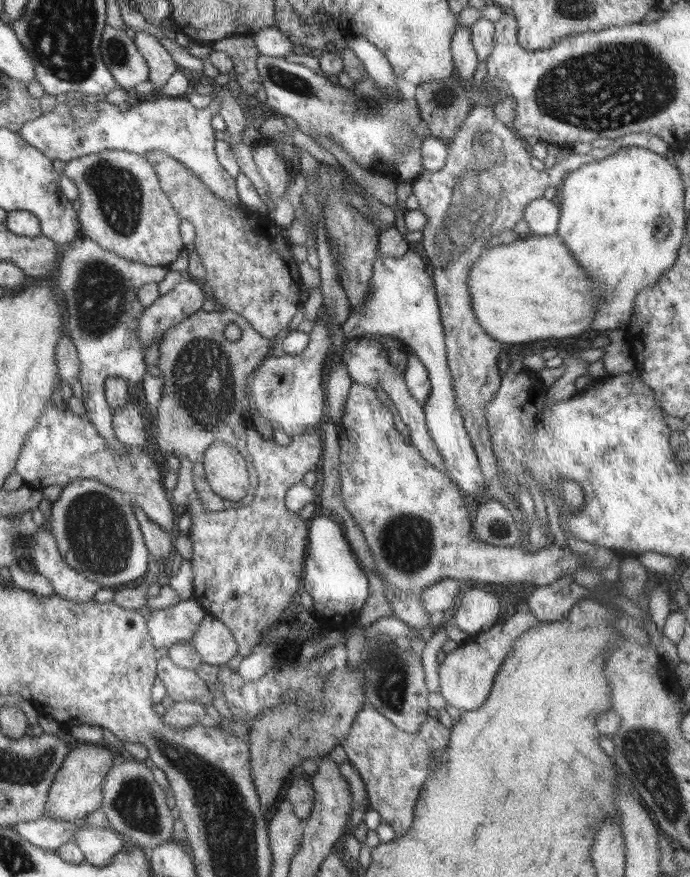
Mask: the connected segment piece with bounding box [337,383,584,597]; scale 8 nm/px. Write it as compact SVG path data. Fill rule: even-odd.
M353 383L348 394L344 412L342 420L337 425L340 445L339 473L340 480L342 481L342 502L344 502L346 510L354 517L357 526L362 530L362 533L364 533L377 569L382 573L382 580L386 581L395 590L396 594L407 592L414 593L419 597L422 589L425 589L427 586L430 586L443 578L453 578L462 583L472 581L475 585L480 586L486 583L517 585L522 582L527 582L528 584L535 584L539 587L556 582L565 572L573 573L575 570L584 566L583 558L569 547L562 548L558 545L546 545L540 550L532 551L521 545L514 547L492 547L491 545L480 542L472 533L471 515L468 513L466 503L464 503L464 494L462 490L459 489L444 473L441 473L438 469L434 468L419 453L419 450L408 441L408 438L402 436L402 433L395 427L395 418L392 416L392 413L390 412L390 404L385 398L382 398L374 389L364 384Z

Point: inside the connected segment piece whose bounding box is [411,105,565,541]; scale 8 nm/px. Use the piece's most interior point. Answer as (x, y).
(486, 184)

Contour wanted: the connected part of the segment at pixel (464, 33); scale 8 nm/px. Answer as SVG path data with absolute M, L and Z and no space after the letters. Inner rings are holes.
M459 23L453 32L451 52L453 55L455 72L461 80L471 83L474 72L476 72L478 59L473 44L471 43L469 29L467 27L461 27Z

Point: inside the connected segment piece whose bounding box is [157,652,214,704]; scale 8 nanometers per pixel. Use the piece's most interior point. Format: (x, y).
(182, 685)

